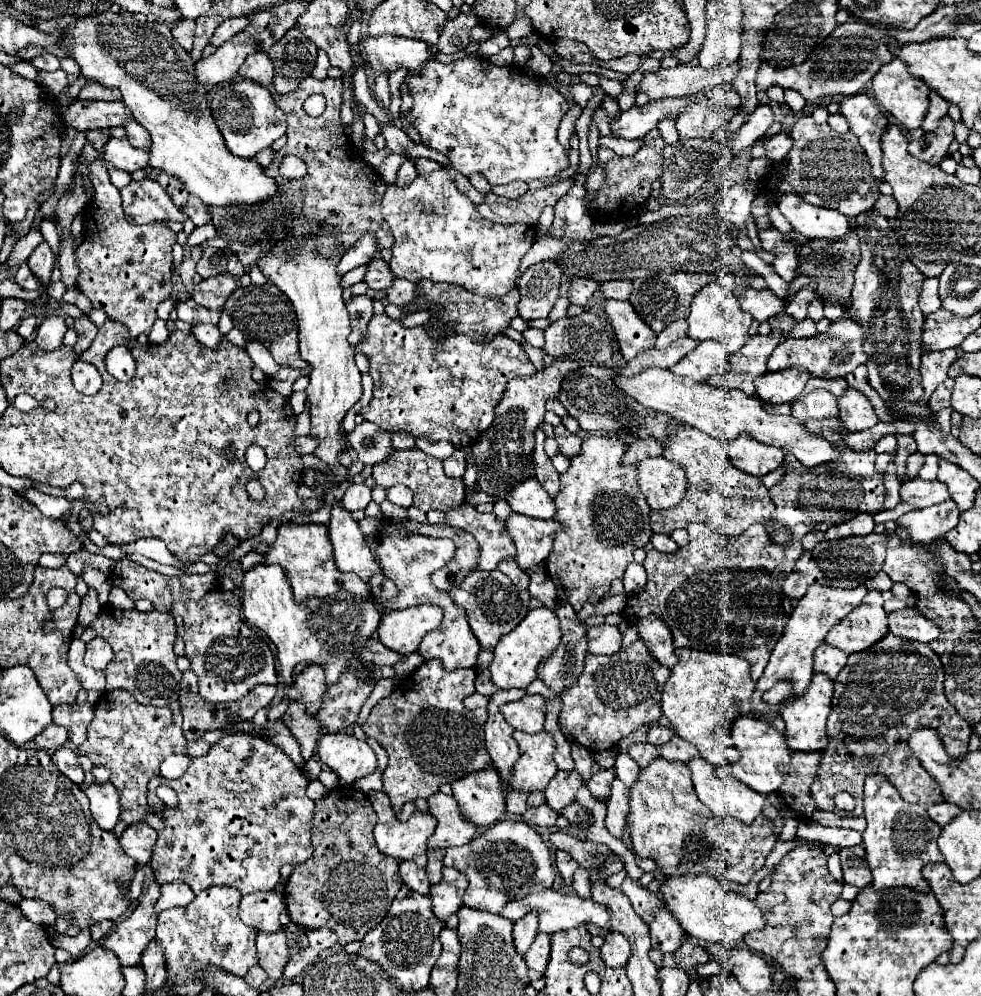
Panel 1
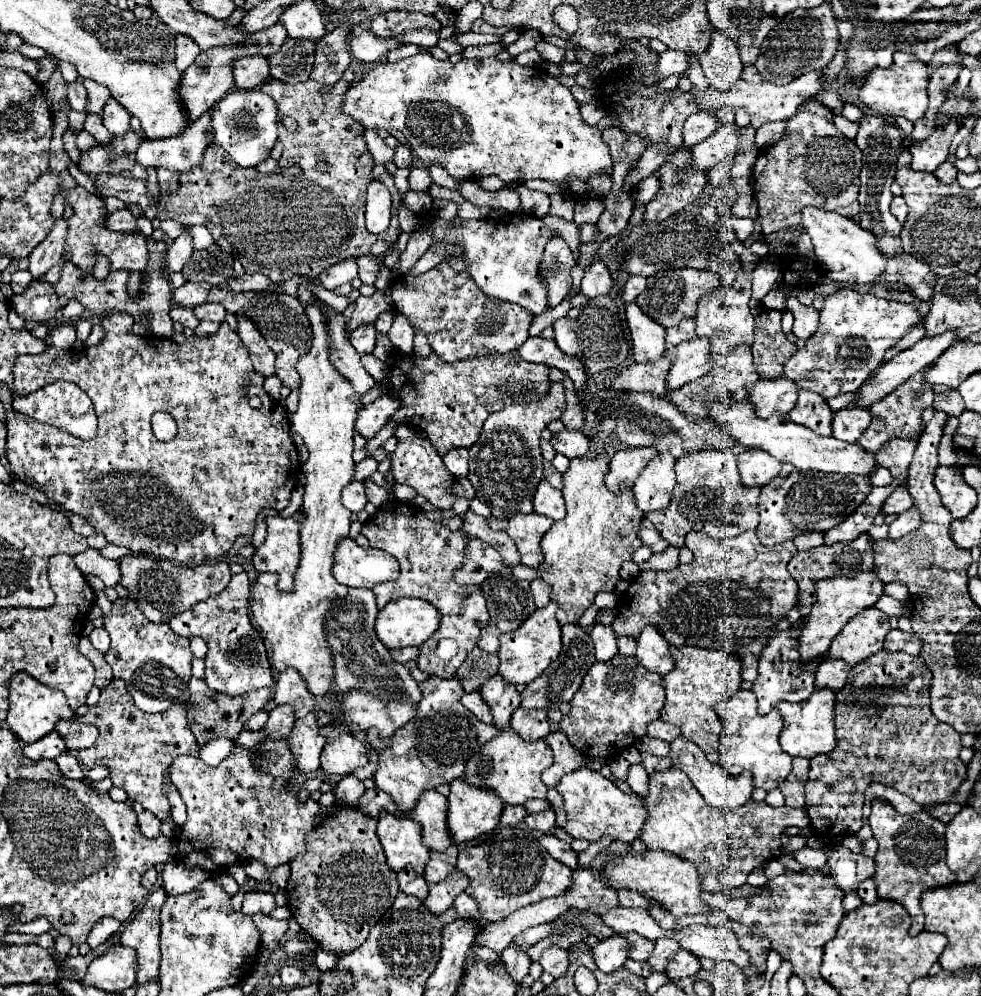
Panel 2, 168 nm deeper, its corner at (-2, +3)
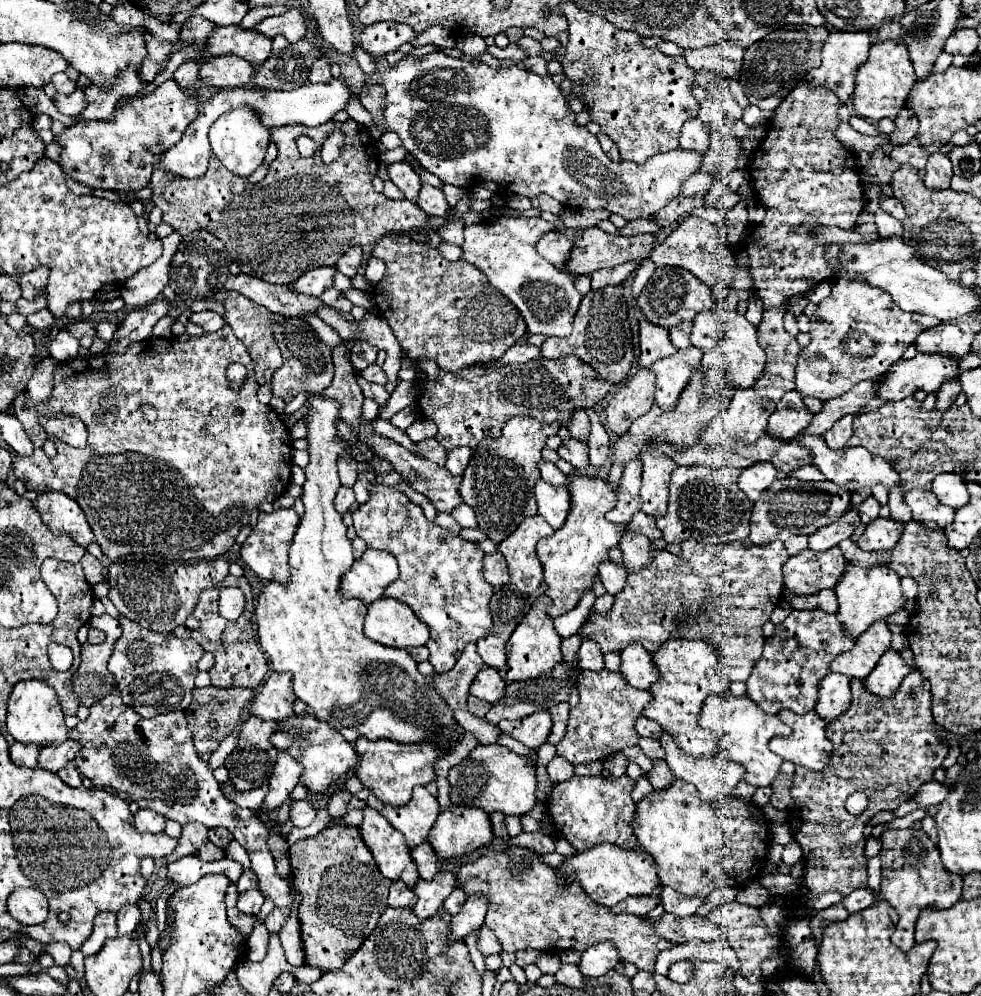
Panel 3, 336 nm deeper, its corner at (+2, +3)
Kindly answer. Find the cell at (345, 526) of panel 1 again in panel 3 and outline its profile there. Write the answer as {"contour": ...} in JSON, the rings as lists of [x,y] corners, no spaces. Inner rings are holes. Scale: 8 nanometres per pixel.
{"contour":[[[365,550],[361,560],[341,580],[343,600],[357,598],[365,604],[383,598],[385,588],[399,578],[397,560],[383,550]]]}

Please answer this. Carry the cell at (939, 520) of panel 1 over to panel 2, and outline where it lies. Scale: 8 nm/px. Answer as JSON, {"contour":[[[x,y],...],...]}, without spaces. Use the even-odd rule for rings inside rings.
{"contour":[[[913,506],[913,508],[905,510],[903,514],[899,514],[893,524],[889,524],[889,538],[897,540],[897,538],[901,538],[901,536],[905,536],[905,534],[909,534],[913,530],[917,530],[919,526],[921,526],[921,514]]]}

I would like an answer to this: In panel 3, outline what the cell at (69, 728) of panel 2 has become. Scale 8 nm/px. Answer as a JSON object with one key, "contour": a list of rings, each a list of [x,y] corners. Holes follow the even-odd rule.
{"contour":[[[67,740],[65,744],[51,744],[49,748],[43,748],[39,752],[37,768],[49,770],[49,772],[59,772],[75,758],[75,754],[79,750],[81,750],[81,746],[75,740]]]}

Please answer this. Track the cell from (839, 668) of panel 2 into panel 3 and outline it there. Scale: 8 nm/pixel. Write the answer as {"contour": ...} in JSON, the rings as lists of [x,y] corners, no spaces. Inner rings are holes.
{"contour":[[[829,674],[819,686],[819,700],[815,712],[829,726],[833,720],[841,718],[851,706],[851,680],[841,674]]]}

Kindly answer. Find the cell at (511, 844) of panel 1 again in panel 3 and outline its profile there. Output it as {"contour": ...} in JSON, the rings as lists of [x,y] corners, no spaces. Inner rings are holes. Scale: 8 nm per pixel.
{"contour":[[[525,848],[489,852],[475,862],[467,862],[459,870],[459,886],[467,896],[489,896],[485,926],[495,932],[499,944],[507,952],[523,948],[535,948],[541,952],[573,948],[583,952],[593,944],[609,940],[617,948],[621,960],[635,964],[639,970],[653,972],[659,952],[675,946],[675,942],[669,942],[655,932],[655,920],[651,918],[613,914],[609,908],[593,904],[593,900],[585,896],[579,884],[571,884],[559,890],[557,868],[543,864],[535,852]]]}

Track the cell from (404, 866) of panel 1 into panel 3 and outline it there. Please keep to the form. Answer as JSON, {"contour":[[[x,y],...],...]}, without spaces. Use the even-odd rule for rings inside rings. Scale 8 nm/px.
{"contour":[[[401,882],[391,884],[389,898],[387,898],[387,904],[391,908],[413,908],[413,900],[417,900],[417,898],[413,896],[411,888],[405,888],[405,884],[401,884]]]}

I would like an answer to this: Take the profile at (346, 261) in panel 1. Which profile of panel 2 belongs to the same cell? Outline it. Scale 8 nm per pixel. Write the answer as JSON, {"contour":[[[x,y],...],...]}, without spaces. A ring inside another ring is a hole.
{"contour":[[[353,256],[341,260],[341,264],[335,264],[335,266],[327,268],[323,274],[319,274],[317,280],[321,280],[323,288],[329,288],[329,290],[333,290],[345,282],[351,282],[353,278],[357,278],[357,262],[355,260],[357,258],[353,258]]]}

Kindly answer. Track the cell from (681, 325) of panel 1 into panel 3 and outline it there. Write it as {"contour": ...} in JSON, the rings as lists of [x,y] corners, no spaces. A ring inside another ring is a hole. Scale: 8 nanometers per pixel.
{"contour":[[[681,322],[677,326],[673,326],[669,330],[669,336],[671,336],[671,342],[677,346],[677,348],[689,348],[691,342],[689,342],[689,336],[691,336],[691,322]]]}

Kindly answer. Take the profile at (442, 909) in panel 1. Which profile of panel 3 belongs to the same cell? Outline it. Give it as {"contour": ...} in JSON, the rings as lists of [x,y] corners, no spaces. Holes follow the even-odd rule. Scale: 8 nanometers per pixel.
{"contour":[[[437,872],[433,880],[419,878],[413,892],[417,896],[417,904],[411,908],[415,916],[419,918],[431,918],[445,902],[445,898],[453,892],[457,886],[455,876],[451,872]]]}

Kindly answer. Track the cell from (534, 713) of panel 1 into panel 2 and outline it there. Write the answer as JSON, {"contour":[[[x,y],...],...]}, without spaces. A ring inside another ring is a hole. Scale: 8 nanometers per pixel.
{"contour":[[[519,706],[511,716],[511,728],[523,740],[529,740],[529,742],[541,740],[551,732],[547,722],[547,710],[527,710]]]}

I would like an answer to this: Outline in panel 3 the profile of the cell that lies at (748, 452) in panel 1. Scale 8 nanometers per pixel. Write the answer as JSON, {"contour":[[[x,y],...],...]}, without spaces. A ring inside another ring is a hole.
{"contour":[[[753,464],[741,472],[737,484],[751,502],[757,502],[761,492],[765,492],[775,478],[777,470],[773,468],[773,464]]]}

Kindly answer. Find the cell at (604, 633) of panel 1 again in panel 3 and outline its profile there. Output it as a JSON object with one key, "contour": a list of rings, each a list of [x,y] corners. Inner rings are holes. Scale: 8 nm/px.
{"contour":[[[583,640],[579,650],[579,668],[581,670],[593,670],[599,672],[603,668],[603,654],[593,640]]]}

